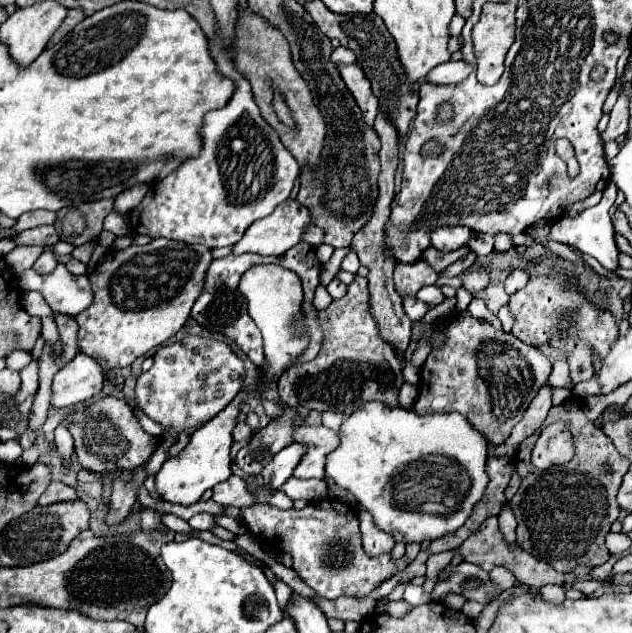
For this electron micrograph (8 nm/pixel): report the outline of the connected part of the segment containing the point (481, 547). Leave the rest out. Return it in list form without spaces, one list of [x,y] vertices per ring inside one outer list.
[[[495,515],[489,517],[457,551],[463,555],[465,561],[475,563],[475,565],[483,567],[485,571],[491,571],[495,565],[503,565],[503,567],[511,569],[511,573],[517,577],[519,583],[529,585],[529,587],[543,587],[543,585],[547,585],[547,583],[567,585],[567,583],[573,583],[577,577],[583,577],[583,575],[587,575],[587,573],[591,573],[591,569],[577,569],[575,573],[569,573],[569,575],[567,575],[567,573],[565,573],[565,575],[563,575],[563,573],[557,573],[551,565],[547,565],[547,563],[535,559],[531,553],[523,551],[517,543],[513,543],[513,545],[507,543],[505,537],[503,537],[503,533],[499,531],[499,523],[497,523],[497,517],[495,517]]]

